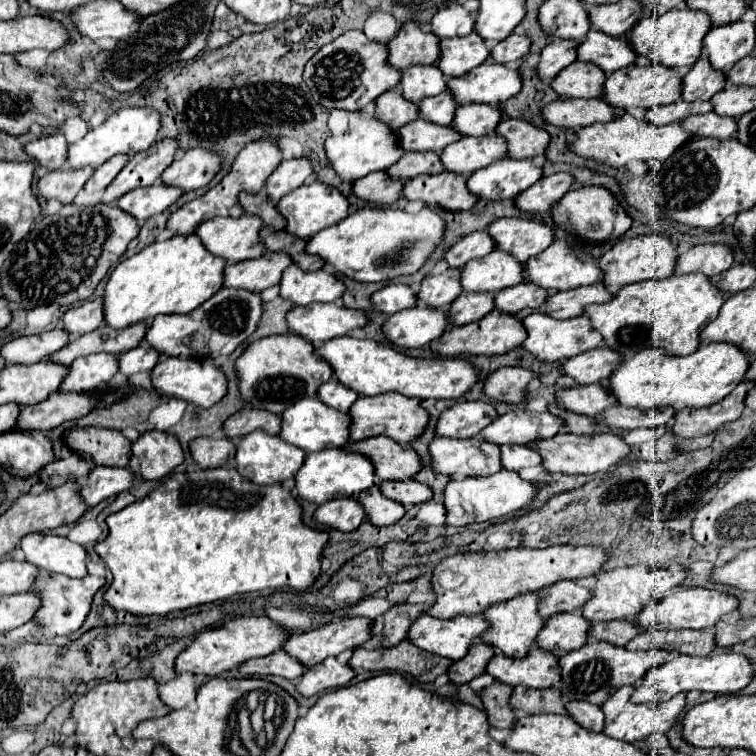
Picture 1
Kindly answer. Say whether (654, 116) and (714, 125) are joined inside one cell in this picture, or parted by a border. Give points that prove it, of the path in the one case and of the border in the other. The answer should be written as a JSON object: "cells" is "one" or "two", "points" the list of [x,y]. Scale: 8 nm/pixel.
{"cells":"two","points":[[681,121],[693,115],[709,114],[713,111]]}

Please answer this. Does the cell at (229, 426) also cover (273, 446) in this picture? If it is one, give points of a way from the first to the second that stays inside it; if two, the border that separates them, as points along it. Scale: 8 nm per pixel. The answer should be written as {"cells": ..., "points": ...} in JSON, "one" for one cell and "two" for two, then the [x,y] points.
{"cells":"two","points":[[236,442],[240,438],[256,432],[256,430],[263,430],[269,435],[278,435]]}

